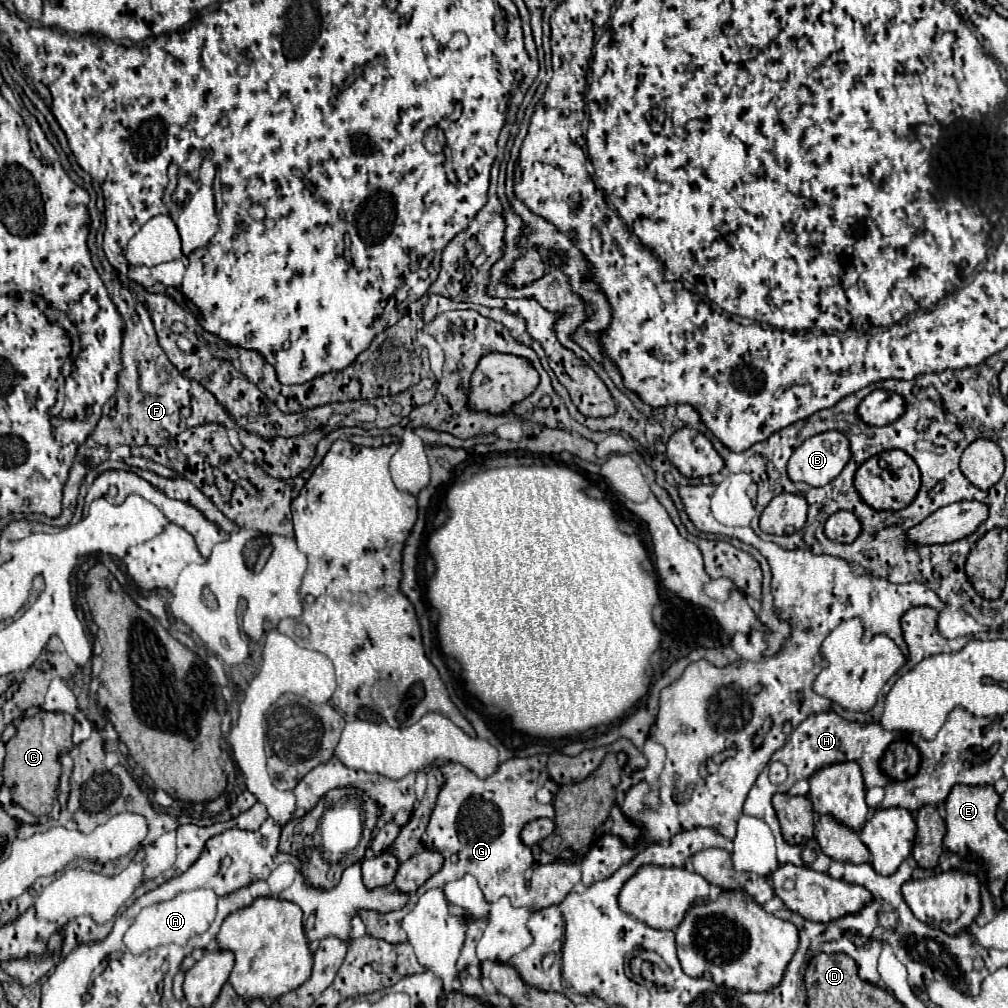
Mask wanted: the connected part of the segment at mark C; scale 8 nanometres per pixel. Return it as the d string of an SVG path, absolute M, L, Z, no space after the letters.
M39 711L35 717L23 719L17 727L17 735L7 743L5 767L3 767L3 785L11 791L13 803L29 811L31 815L47 815L53 801L57 799L57 787L61 777L59 757L69 753L71 733L75 719L67 713L47 713Z

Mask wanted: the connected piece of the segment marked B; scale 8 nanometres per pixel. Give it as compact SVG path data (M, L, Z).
M827 431L803 441L787 463L787 475L793 483L823 487L831 483L849 461L849 445L843 433Z

